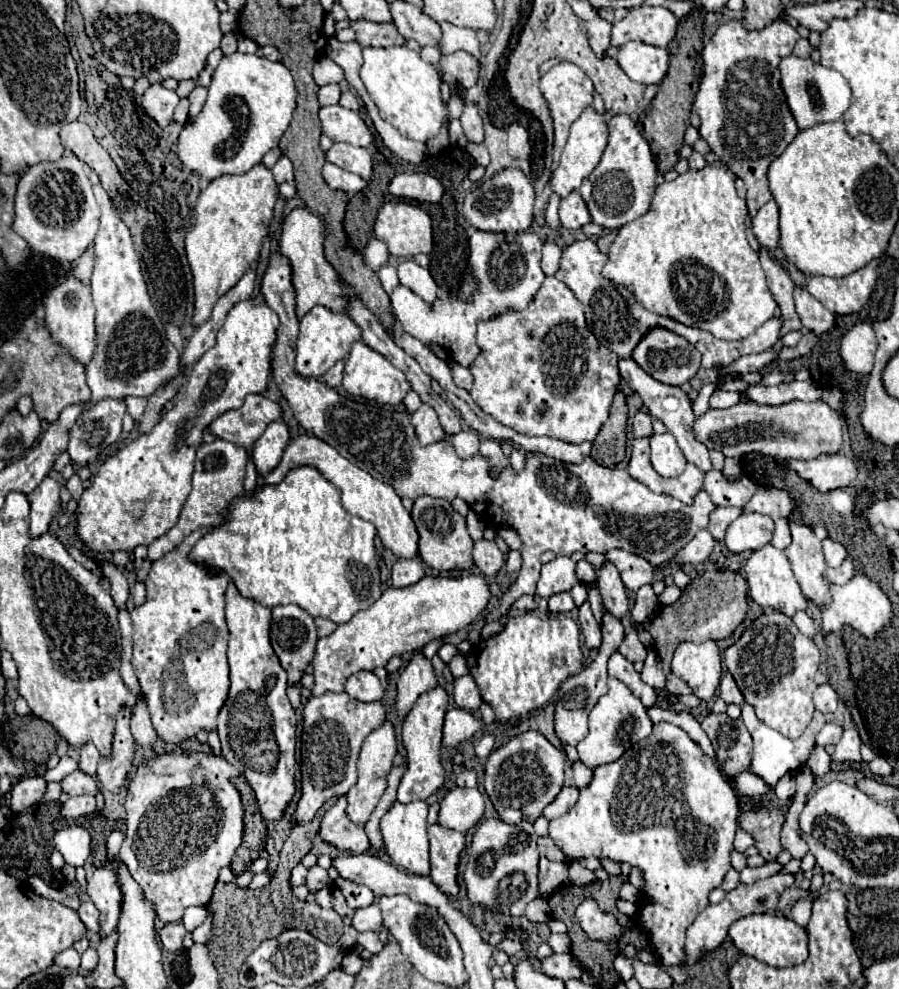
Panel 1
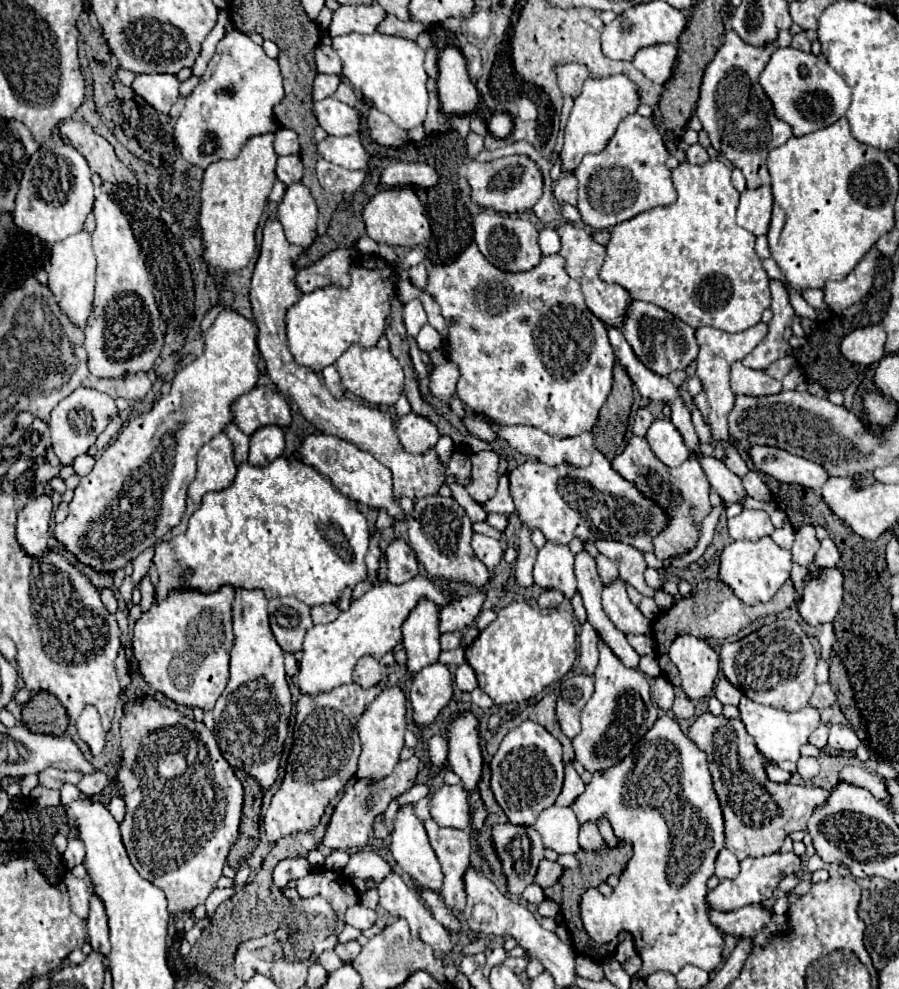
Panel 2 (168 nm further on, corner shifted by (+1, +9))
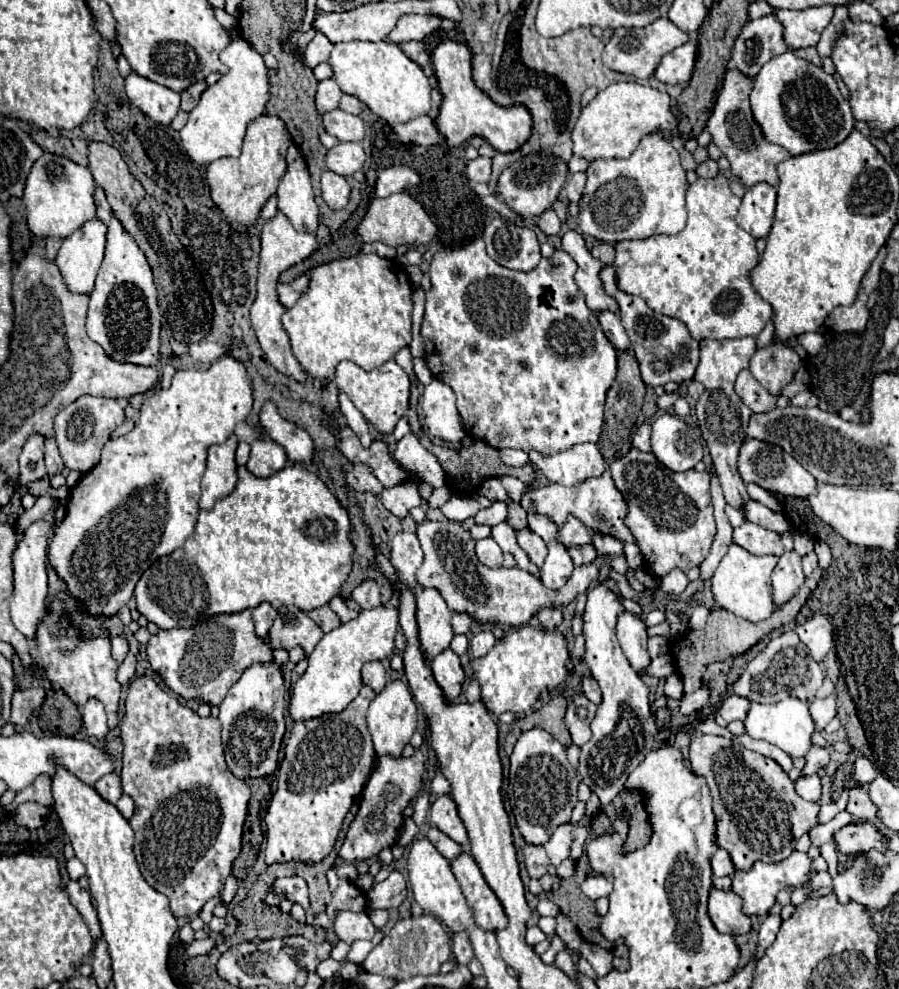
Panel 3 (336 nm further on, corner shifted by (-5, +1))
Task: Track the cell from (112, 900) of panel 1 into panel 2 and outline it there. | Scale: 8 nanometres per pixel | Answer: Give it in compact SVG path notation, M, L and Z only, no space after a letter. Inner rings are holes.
M92 894L90 898L90 916L88 916L88 934L90 934L90 944L96 952L106 954L110 952L110 932L108 932L108 916L104 910L104 904L98 894Z

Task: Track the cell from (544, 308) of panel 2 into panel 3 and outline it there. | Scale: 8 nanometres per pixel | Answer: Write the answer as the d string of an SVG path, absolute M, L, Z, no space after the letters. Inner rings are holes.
M476 238L464 246L446 246L446 248L438 250L430 262L428 274L430 274L432 288L426 292L426 312L424 312L424 320L420 326L420 334L426 344L424 360L428 364L432 376L436 376L438 380L442 380L444 384L448 384L454 390L456 406L458 406L458 412L460 412L460 418L462 418L462 424L464 424L464 430L468 436L472 436L492 448L518 448L524 452L536 450L544 456L552 456L552 454L570 450L574 444L598 442L598 436L602 432L602 422L604 422L604 418L602 418L604 416L604 400L606 400L606 392L616 376L618 352L610 344L610 340L604 336L596 314L586 306L584 294L580 292L580 288L574 282L576 262L572 260L570 254L566 254L564 250L556 250L550 258L542 258L534 270L516 272L516 270L508 270L508 268L496 264L486 254L484 240Z

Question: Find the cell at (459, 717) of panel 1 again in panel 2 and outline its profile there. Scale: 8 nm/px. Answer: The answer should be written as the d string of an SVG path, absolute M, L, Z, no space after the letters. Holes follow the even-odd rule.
M436 734L430 744L428 744L428 752L430 752L430 758L432 758L432 774L436 772L438 766L444 764L446 760L446 754L448 754L448 742L442 734Z

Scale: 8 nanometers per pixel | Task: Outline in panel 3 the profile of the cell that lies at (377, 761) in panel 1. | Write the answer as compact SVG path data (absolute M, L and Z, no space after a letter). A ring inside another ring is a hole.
M392 680L386 684L386 688L376 694L376 698L370 702L368 708L368 728L374 740L374 748L378 756L390 754L390 756L400 756L404 744L408 744L410 736L416 730L416 704L412 700L412 694L408 686L402 680Z

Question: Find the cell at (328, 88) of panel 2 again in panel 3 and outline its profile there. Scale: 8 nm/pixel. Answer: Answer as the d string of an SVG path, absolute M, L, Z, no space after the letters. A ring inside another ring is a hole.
M328 78L328 80L322 80L318 84L318 92L316 92L316 108L320 114L326 114L334 108L338 108L338 102L342 98L342 90L338 88L336 80L334 78Z

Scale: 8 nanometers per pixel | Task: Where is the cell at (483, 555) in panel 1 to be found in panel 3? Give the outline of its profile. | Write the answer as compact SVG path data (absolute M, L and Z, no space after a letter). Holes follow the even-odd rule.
M484 538L476 542L476 556L482 564L488 568L500 568L502 566L502 550L494 542L494 538Z

